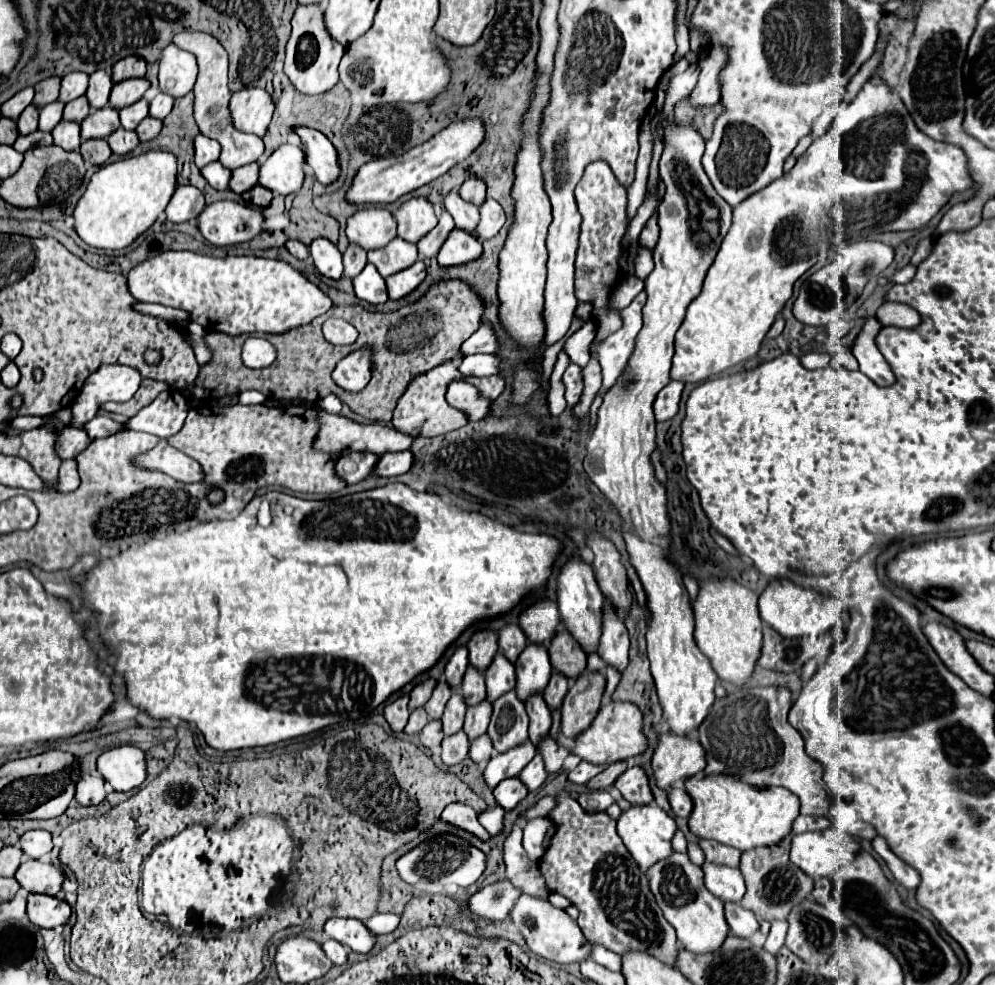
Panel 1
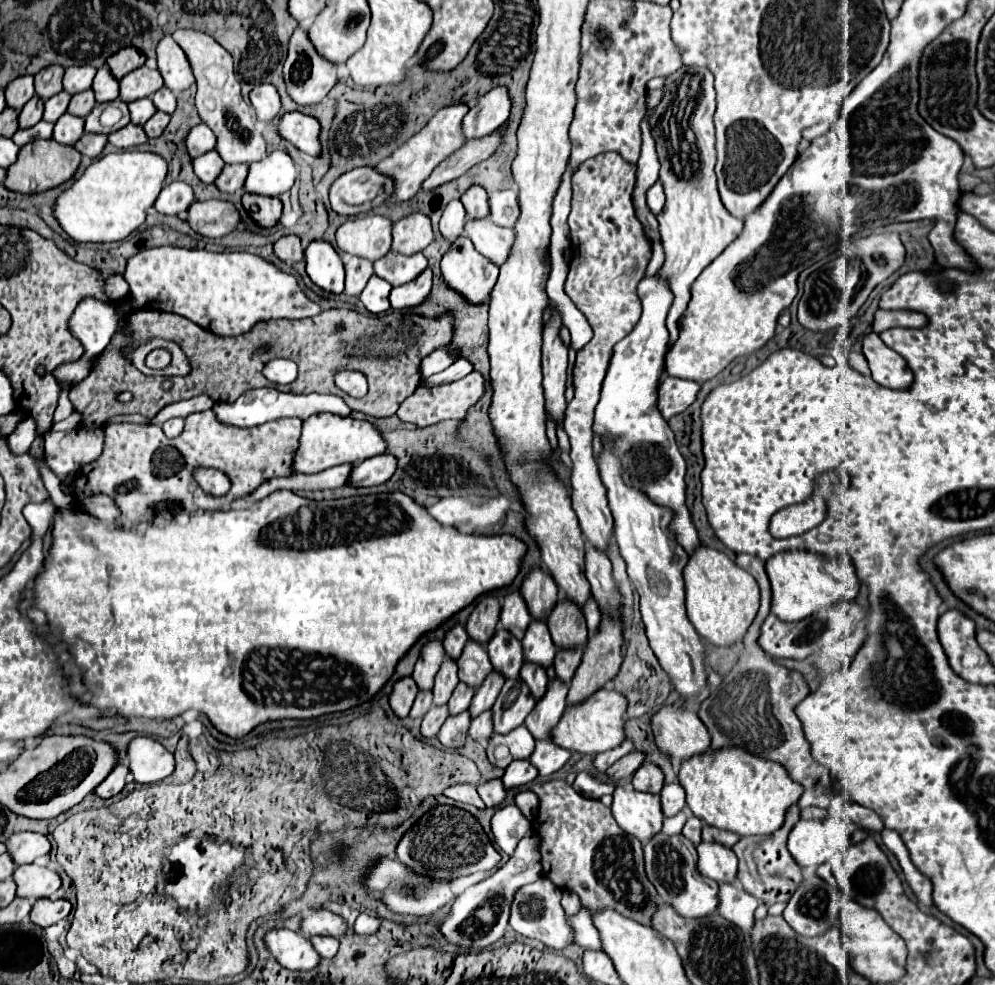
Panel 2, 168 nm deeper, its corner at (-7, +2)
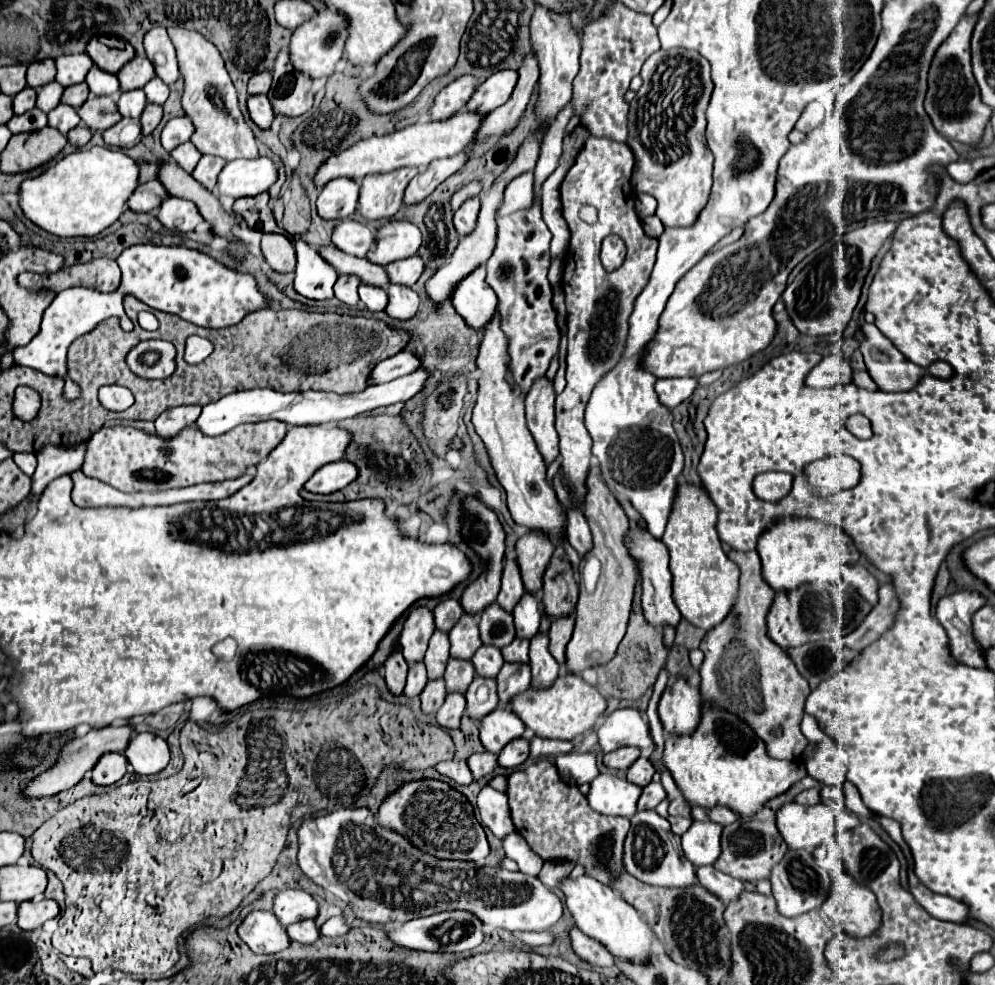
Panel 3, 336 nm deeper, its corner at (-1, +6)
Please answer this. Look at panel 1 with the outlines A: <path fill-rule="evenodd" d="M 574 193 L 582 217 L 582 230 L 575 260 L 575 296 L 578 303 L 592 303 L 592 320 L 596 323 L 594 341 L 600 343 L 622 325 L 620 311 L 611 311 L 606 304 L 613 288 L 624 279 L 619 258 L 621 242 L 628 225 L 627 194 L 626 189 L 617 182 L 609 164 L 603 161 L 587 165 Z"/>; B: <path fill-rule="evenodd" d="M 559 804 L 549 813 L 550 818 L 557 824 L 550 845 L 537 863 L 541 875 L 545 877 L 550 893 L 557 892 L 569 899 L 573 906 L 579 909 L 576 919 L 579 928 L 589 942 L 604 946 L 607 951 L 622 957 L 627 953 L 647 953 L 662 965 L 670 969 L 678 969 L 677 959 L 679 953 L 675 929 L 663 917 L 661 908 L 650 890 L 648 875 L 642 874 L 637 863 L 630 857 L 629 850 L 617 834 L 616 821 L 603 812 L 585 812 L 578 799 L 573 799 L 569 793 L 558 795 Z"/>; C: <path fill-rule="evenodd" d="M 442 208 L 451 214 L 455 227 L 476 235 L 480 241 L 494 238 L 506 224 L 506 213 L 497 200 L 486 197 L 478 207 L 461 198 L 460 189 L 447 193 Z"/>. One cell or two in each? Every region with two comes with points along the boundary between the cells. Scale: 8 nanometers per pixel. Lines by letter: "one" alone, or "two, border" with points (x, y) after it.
A: one
B: one
C: two, border (479, 207), (479, 219), (473, 231), (476, 234)

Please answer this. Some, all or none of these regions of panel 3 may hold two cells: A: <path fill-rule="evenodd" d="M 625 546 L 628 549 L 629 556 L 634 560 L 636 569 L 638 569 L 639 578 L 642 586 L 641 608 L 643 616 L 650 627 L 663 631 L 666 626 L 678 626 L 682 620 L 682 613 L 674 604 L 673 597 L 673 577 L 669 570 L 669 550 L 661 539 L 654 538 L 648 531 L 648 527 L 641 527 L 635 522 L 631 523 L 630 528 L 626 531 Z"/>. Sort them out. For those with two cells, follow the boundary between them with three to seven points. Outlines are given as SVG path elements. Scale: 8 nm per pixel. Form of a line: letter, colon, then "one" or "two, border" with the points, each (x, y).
A: one

